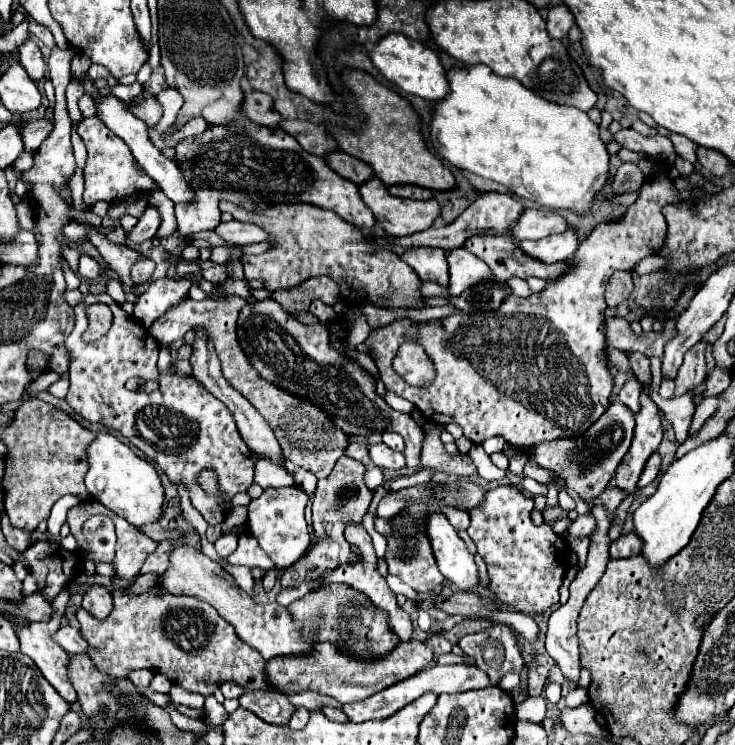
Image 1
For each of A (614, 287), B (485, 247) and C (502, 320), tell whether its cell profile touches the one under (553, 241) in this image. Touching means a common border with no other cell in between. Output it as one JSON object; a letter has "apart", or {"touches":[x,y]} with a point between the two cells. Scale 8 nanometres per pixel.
{"A":"apart","B":{"touches":[537,258]},"C":{"touches":[576,250]}}

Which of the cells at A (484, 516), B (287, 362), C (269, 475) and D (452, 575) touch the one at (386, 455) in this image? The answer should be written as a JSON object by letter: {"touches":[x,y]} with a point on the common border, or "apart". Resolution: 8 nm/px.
{"A":"apart","B":{"touches":[404,457]},"C":"apart","D":"apart"}

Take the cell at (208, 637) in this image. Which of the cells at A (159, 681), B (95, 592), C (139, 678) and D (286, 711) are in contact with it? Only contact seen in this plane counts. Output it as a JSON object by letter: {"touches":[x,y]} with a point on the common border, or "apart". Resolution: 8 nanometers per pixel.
{"A":{"touches":[165,676]},"B":{"touches":[100,618]},"C":{"touches":[139,669]},"D":{"touches":[259,689]}}

